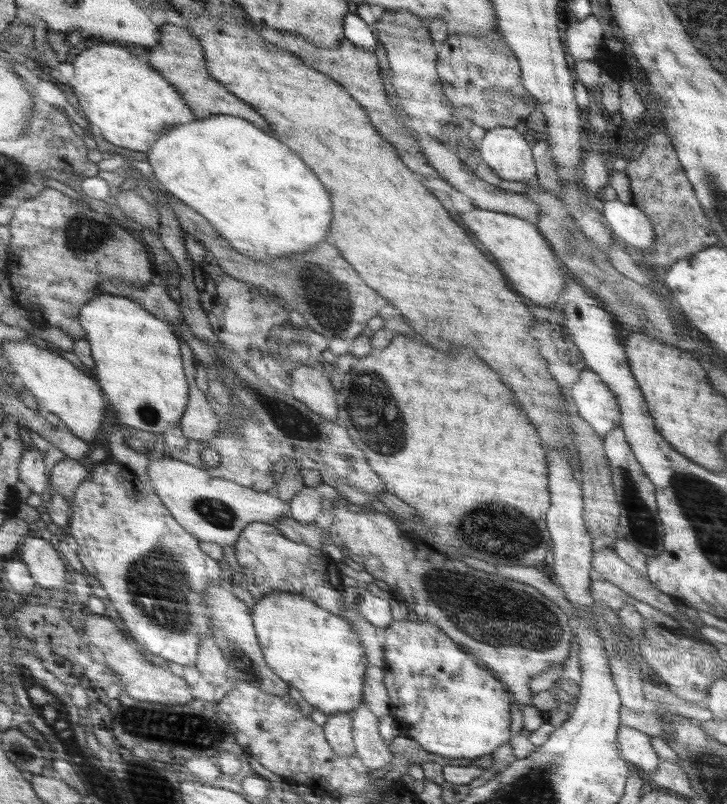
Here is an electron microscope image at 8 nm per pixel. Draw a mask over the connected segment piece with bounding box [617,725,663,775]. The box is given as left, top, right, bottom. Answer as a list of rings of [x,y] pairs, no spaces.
[[[624,725],[617,730],[620,756],[633,768],[642,770],[646,775],[653,773],[658,763],[663,760],[653,750],[650,737],[649,734]]]

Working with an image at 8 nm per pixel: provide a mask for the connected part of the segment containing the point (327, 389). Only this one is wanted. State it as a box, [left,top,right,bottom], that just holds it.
[290,365,339,422]

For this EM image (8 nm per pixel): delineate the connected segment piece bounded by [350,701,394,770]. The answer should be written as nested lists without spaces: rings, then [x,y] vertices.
[[[365,701],[350,715],[355,751],[362,762],[371,770],[384,768],[388,762],[394,762],[394,756],[388,749],[389,743],[378,733],[379,718],[370,712]]]

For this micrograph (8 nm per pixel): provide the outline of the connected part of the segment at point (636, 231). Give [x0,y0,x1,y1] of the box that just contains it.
[598,199,655,247]

